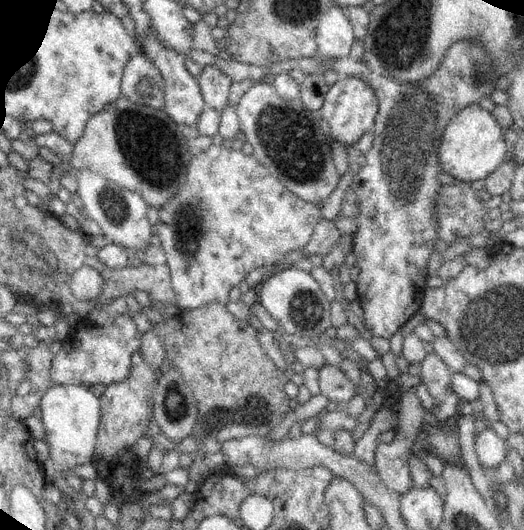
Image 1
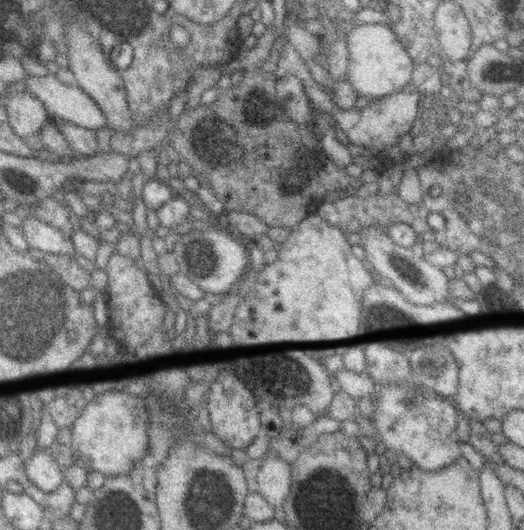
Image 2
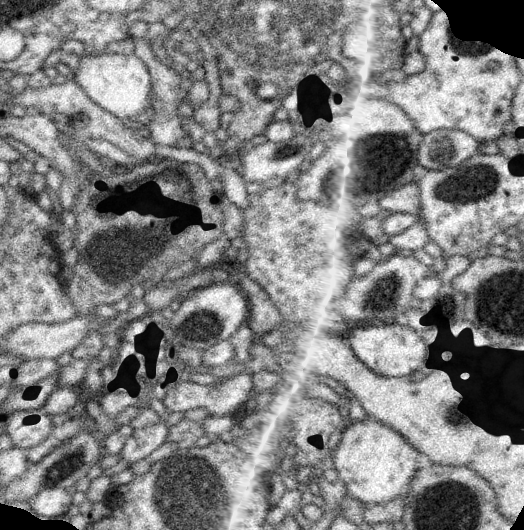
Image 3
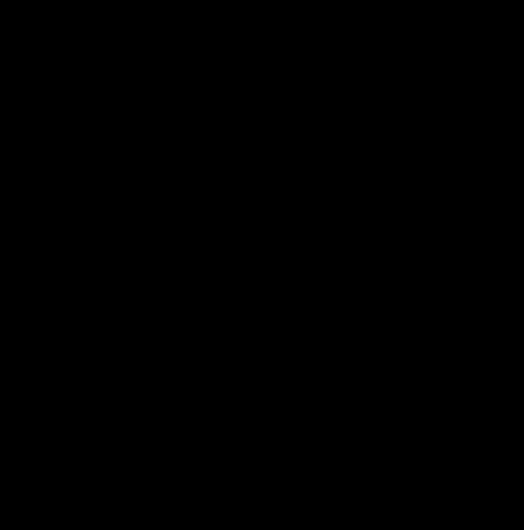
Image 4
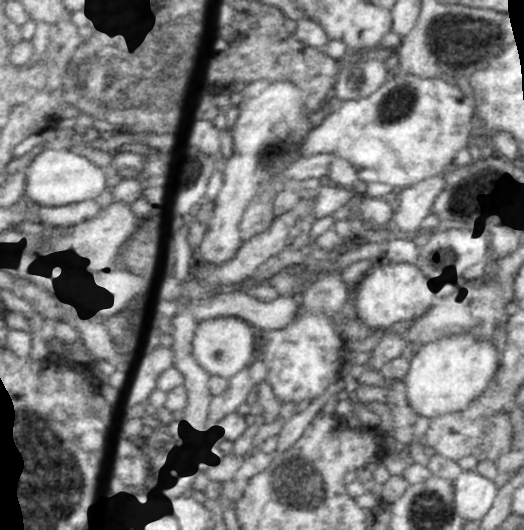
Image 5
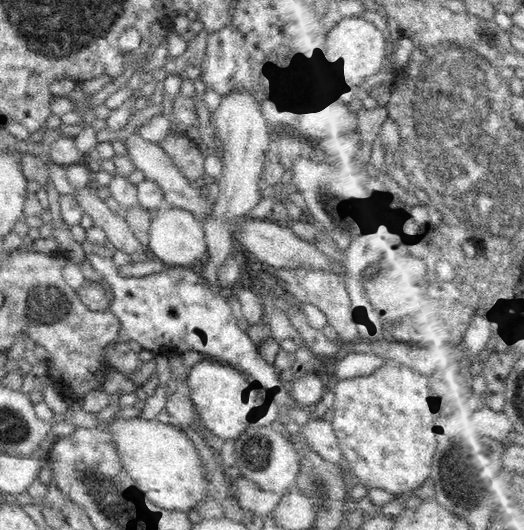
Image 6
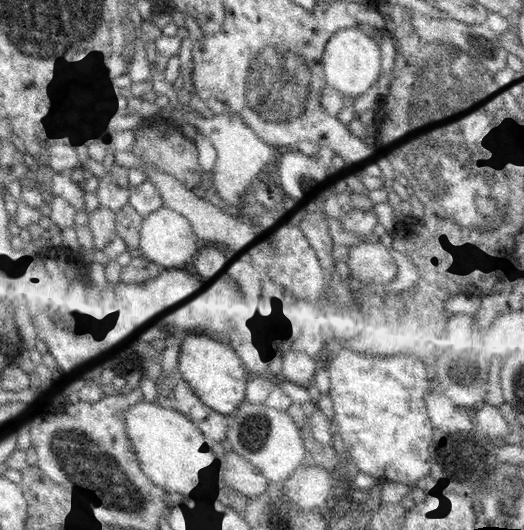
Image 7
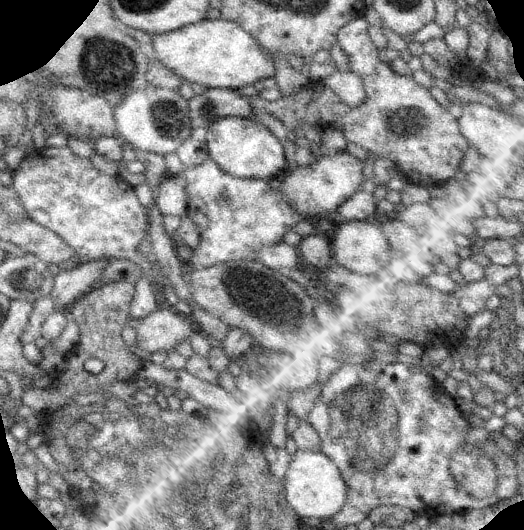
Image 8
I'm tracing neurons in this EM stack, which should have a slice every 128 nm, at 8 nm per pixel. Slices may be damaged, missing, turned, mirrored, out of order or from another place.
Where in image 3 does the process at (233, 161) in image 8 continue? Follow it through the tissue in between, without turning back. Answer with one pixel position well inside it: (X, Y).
(392, 351)

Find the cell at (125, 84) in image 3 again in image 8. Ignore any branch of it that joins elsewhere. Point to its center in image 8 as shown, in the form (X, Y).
(315, 486)

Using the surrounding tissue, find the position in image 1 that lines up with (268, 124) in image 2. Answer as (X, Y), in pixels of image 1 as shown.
(203, 404)

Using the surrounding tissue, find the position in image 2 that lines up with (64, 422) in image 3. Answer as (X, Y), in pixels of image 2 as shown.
(43, 157)

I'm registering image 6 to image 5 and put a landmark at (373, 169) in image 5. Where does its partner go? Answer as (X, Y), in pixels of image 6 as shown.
(351, 397)

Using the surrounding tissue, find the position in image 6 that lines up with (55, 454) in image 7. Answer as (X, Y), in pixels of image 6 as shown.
(61, 478)

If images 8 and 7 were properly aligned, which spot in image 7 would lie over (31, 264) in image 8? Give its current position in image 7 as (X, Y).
(453, 389)

